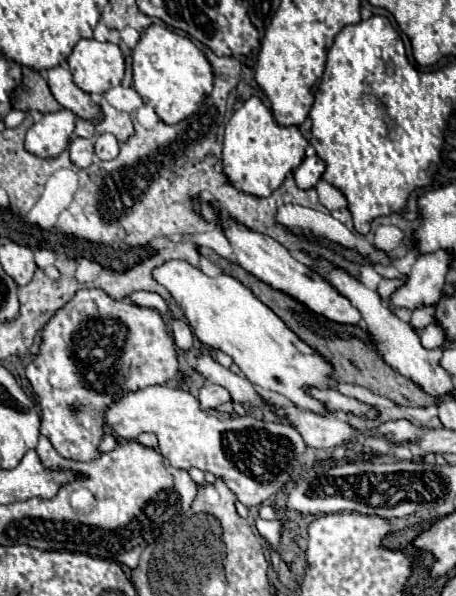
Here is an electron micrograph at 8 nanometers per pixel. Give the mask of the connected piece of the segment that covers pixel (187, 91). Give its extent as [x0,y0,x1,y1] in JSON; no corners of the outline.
[132,25,212,125]

